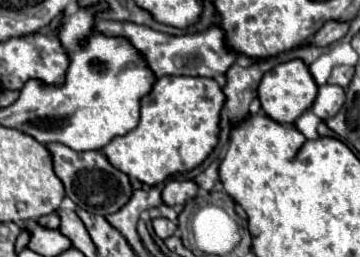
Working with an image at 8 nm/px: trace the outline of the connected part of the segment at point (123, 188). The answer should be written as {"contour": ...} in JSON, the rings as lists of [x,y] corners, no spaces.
{"contour":[[[48,146],[48,150],[54,156],[54,170],[58,174],[58,178],[64,182],[66,186],[66,196],[80,208],[92,212],[92,214],[100,214],[100,216],[108,216],[118,212],[132,196],[132,184],[130,178],[120,172],[118,168],[114,168],[108,158],[100,152],[76,152],[68,146]]]}

